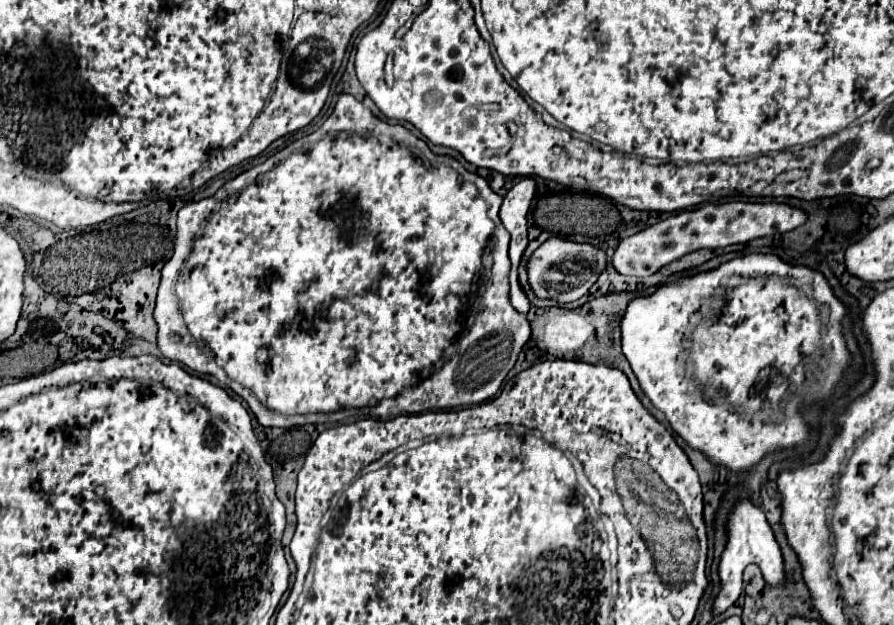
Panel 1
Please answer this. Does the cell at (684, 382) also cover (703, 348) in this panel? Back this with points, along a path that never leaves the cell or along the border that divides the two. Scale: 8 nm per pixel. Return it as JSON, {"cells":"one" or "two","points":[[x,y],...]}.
{"cells":"one","points":[[689,381]]}

